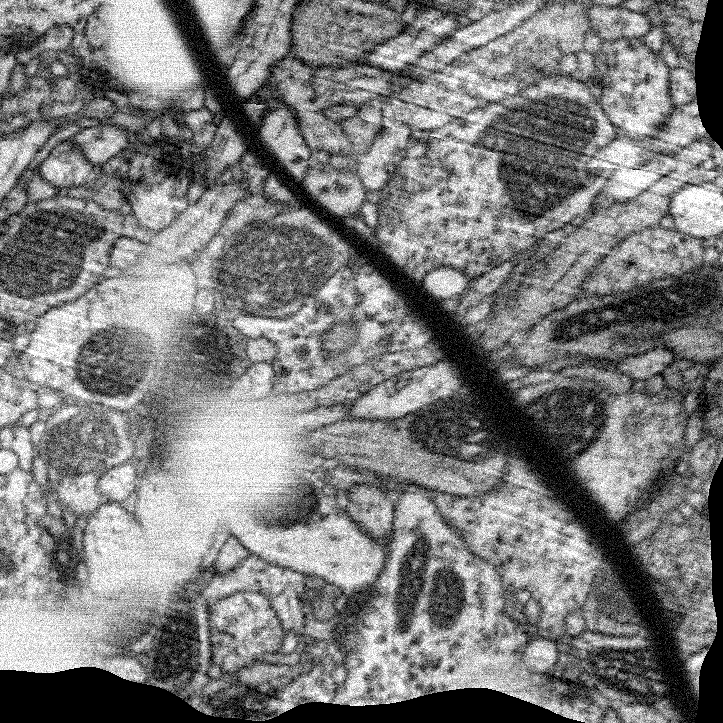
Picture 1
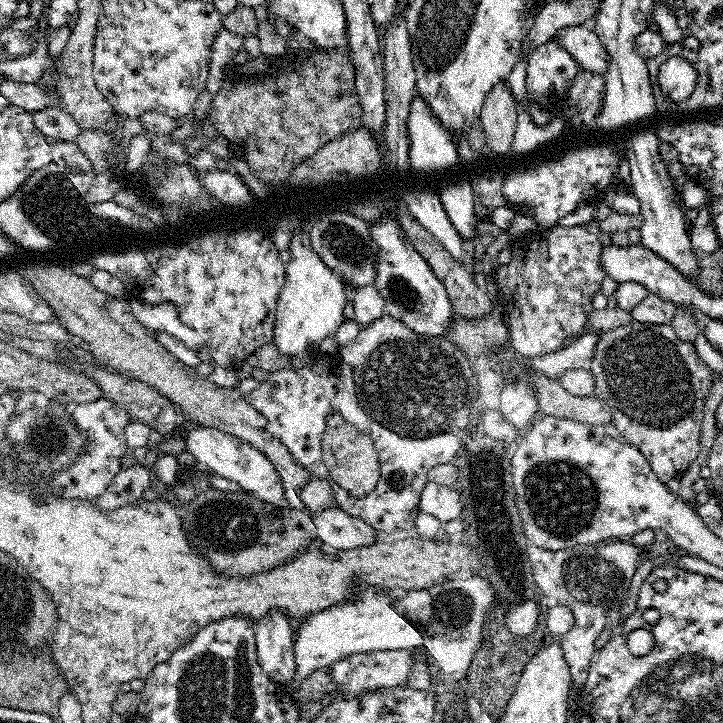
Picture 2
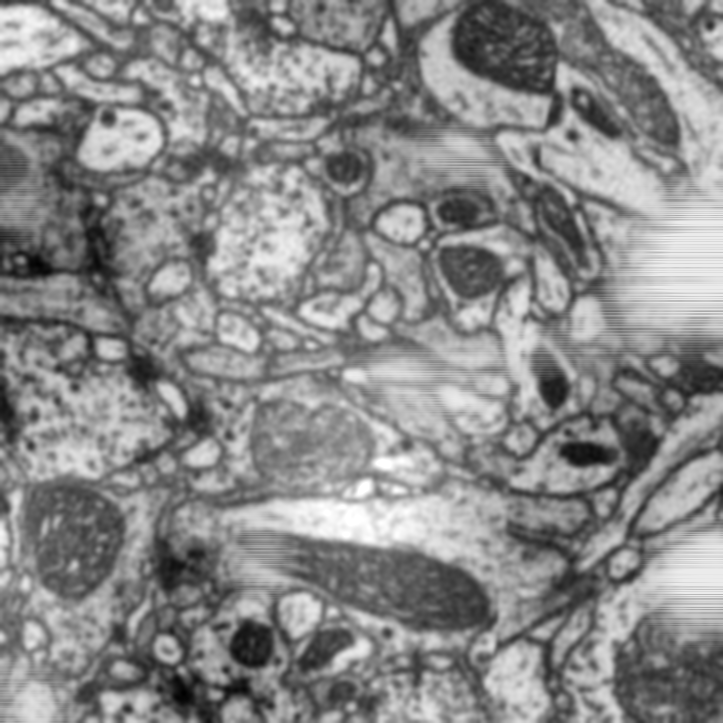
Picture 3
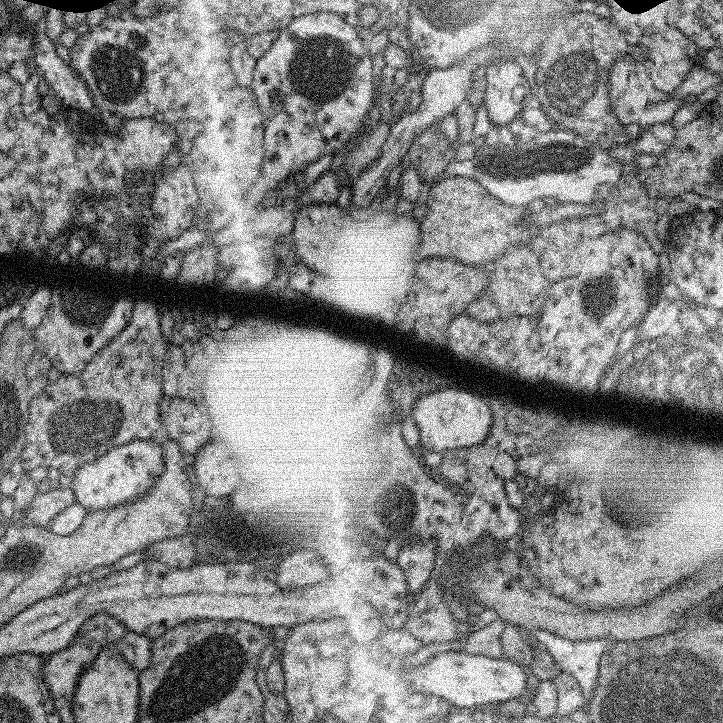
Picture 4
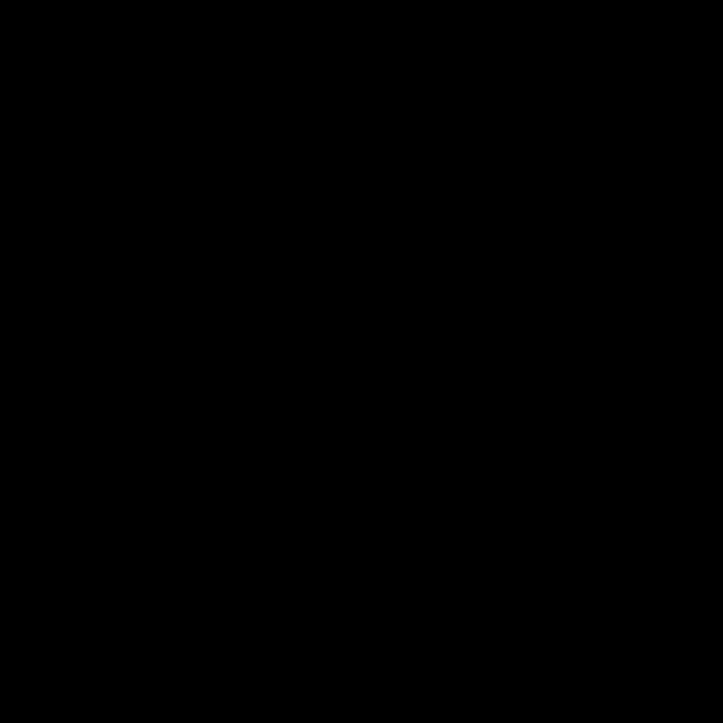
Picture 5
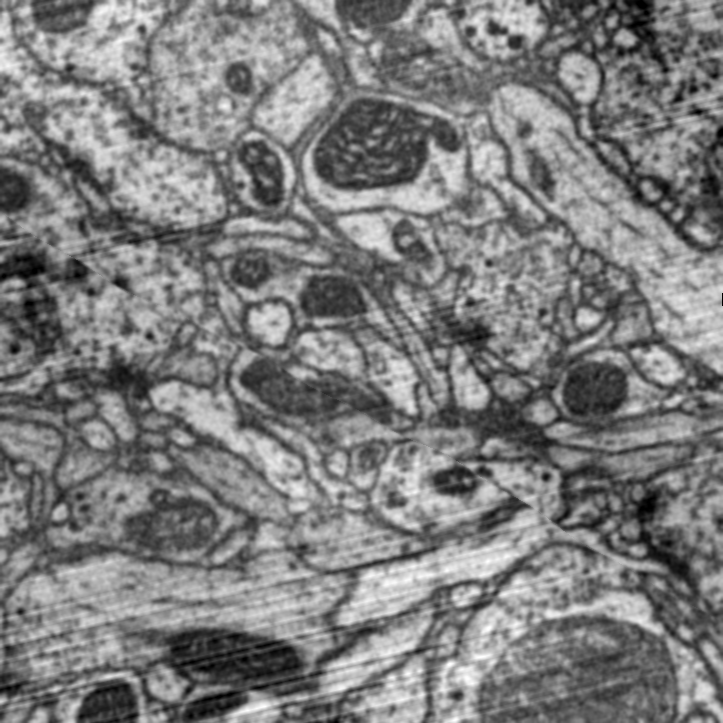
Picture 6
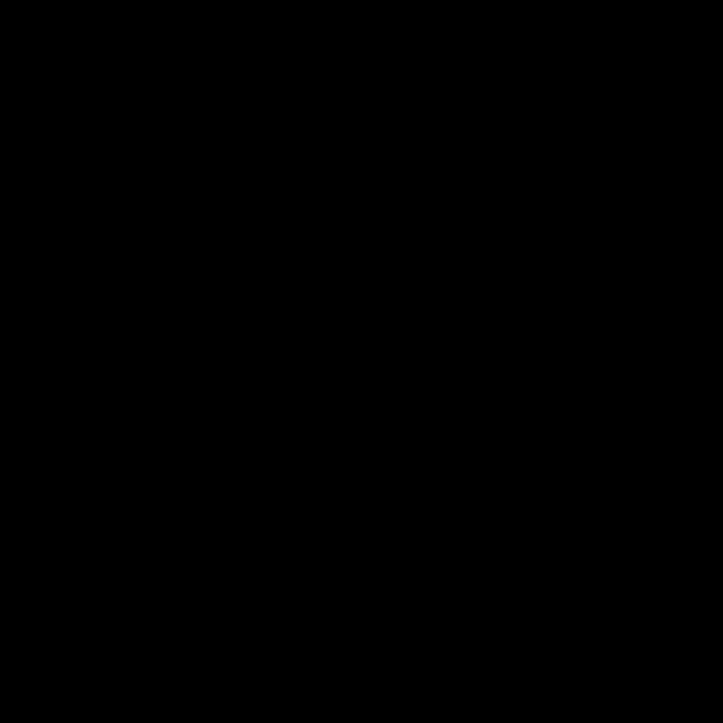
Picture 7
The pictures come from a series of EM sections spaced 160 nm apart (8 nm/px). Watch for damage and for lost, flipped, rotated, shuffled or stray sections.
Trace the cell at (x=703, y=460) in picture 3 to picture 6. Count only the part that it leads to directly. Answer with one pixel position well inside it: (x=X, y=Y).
(x=380, y=593)

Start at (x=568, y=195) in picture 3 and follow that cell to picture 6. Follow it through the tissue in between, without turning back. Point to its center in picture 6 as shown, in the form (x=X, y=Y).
(x=402, y=240)

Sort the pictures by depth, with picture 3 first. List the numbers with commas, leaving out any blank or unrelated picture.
3, 6, 2, 1, 4

